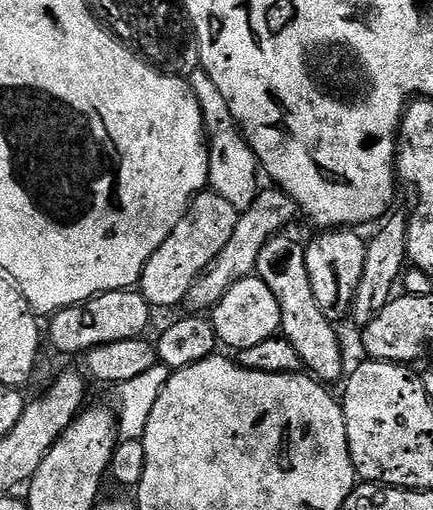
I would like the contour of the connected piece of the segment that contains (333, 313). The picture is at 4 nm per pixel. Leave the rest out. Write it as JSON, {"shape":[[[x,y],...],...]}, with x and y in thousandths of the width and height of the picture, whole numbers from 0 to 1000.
{"shape":[[[806,445],[762,449],[734,455],[732,467],[723,475],[704,480],[704,506],[709,508],[709,539],[718,539],[718,571],[727,571],[727,588],[737,592],[737,604],[746,608],[746,618],[764,625],[771,633],[788,633],[794,622],[808,620],[820,571],[829,563],[829,547],[838,547],[838,516],[843,514],[845,467],[831,465],[831,455]]]}

